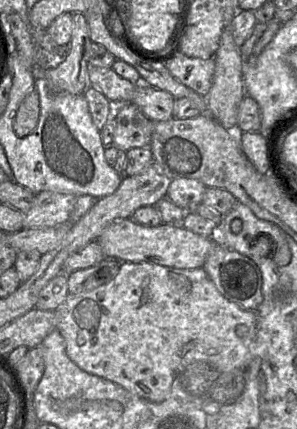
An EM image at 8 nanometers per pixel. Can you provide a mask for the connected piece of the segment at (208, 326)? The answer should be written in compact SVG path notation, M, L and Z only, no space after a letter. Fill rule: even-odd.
M121 262L119 272L110 282L81 294L68 293L66 300L54 312L56 329L65 340L66 353L80 369L117 383L141 398L152 402L168 399L214 401L224 405L235 402L244 390L245 375L251 361L251 344L257 332L257 314L226 299L202 268L178 269L147 262Z

